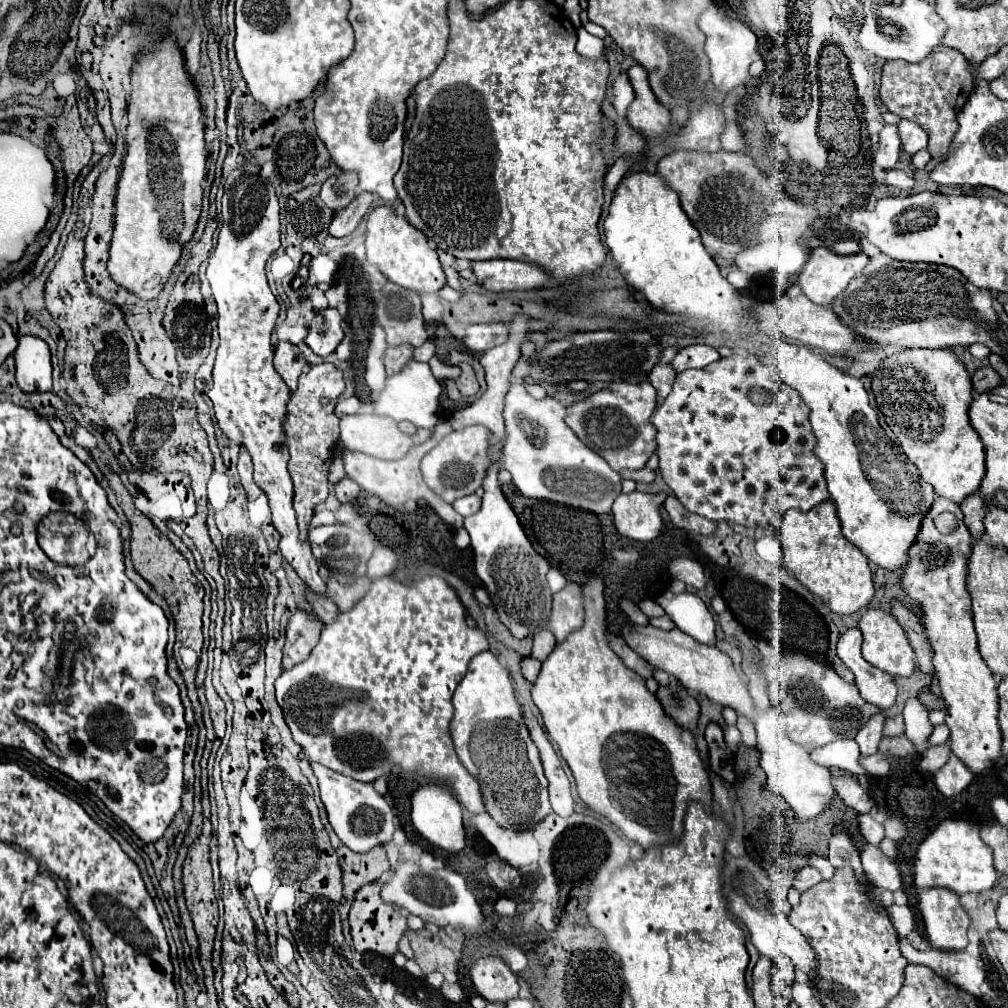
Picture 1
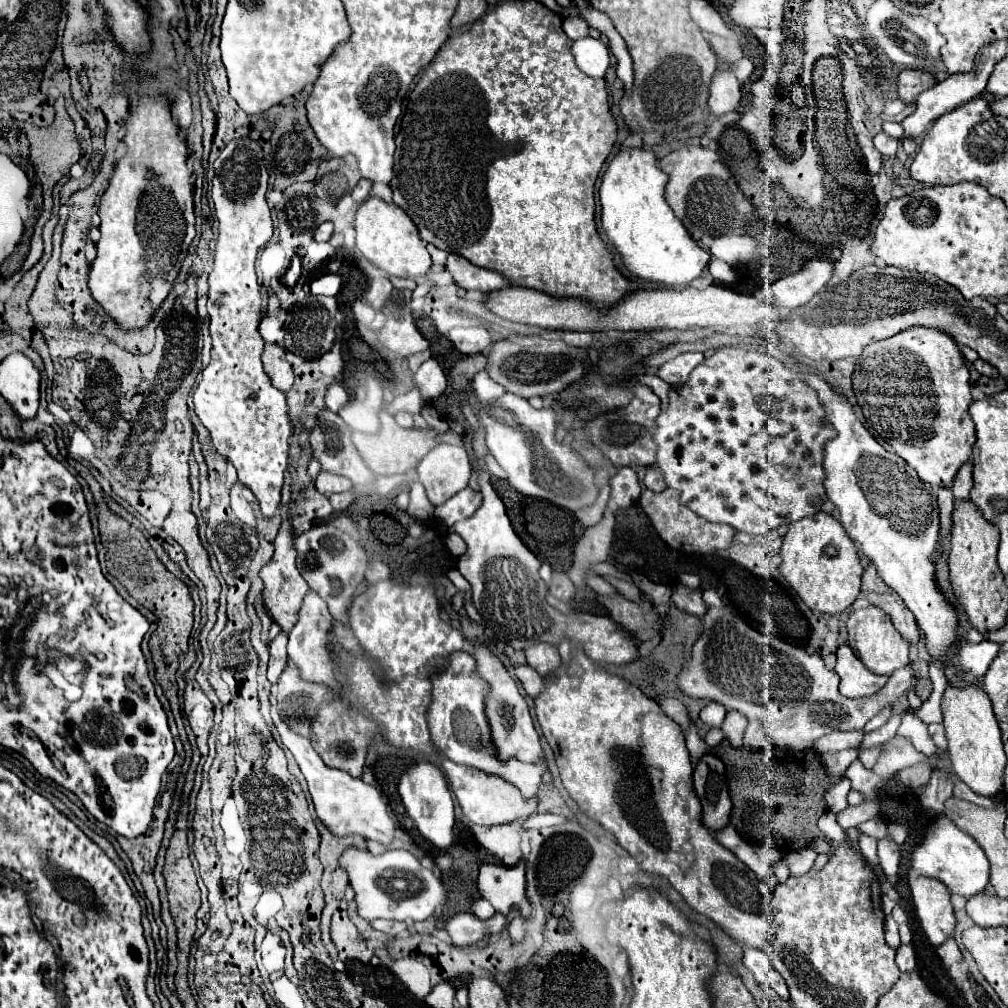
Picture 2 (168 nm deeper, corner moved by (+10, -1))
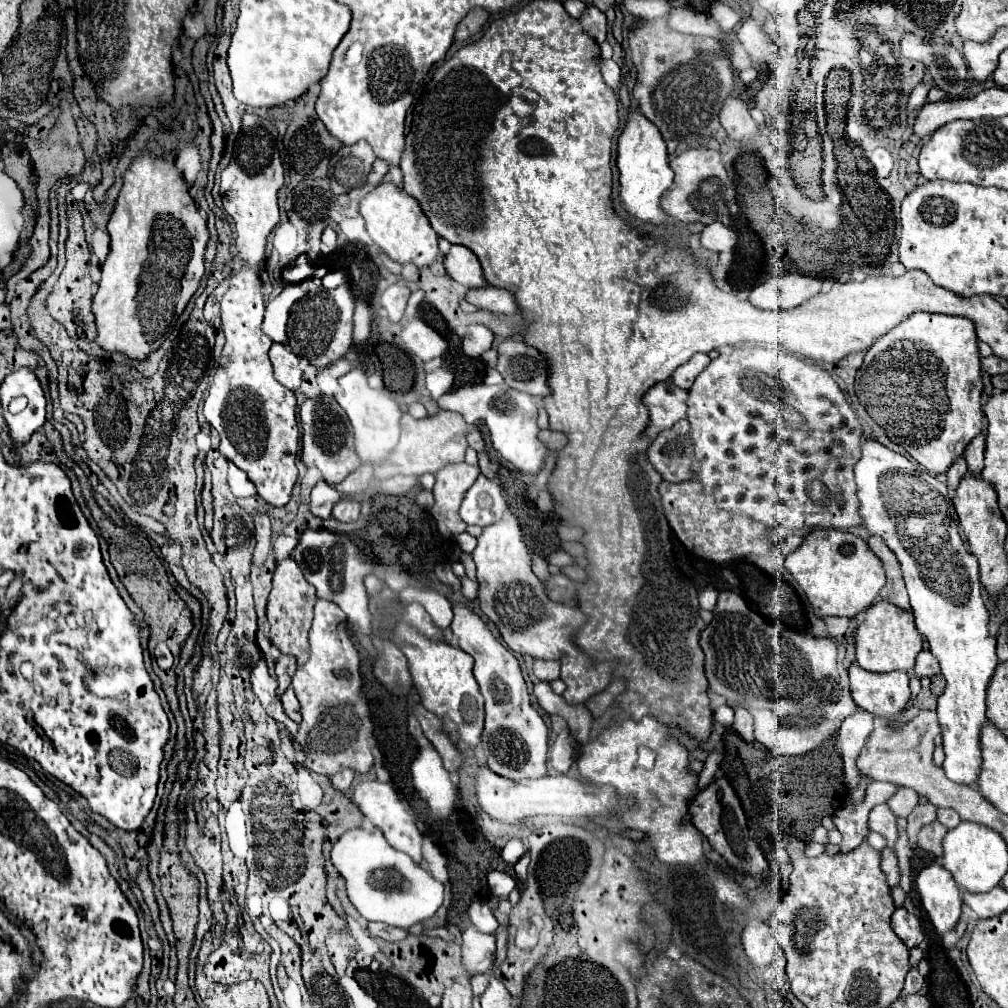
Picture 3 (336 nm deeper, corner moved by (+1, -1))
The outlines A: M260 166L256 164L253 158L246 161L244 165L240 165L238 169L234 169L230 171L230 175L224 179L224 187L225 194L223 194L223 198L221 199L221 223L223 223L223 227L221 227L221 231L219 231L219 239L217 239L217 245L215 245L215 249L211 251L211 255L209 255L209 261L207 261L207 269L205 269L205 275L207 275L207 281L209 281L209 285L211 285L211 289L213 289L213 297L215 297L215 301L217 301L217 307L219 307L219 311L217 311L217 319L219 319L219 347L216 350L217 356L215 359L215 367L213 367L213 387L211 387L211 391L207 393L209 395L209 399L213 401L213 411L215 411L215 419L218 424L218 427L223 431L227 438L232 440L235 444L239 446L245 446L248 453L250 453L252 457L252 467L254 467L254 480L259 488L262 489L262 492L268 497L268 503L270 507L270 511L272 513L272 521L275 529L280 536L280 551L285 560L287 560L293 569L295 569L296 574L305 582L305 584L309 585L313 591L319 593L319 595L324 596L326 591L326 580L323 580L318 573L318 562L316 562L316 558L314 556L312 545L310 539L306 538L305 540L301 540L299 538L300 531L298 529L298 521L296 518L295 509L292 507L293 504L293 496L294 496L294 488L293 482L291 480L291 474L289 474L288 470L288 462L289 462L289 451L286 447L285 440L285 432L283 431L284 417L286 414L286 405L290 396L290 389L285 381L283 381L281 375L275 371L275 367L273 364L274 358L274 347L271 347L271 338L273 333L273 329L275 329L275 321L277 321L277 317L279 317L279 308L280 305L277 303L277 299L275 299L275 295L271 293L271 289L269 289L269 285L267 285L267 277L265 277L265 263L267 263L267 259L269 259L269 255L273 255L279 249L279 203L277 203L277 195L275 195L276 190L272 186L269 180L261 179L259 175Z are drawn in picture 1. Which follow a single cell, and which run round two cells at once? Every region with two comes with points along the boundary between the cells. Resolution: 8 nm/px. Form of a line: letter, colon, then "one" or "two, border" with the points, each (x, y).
A: one

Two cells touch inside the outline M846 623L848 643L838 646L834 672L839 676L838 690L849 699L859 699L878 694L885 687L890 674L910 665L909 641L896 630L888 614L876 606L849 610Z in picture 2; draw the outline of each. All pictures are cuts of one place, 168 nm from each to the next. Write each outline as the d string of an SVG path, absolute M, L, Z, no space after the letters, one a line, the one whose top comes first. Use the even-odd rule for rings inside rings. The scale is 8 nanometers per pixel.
M876 606L868 608L856 608L849 610L846 623L848 636L848 646L863 666L873 672L873 674L890 676L897 669L910 665L910 651L912 649L909 641L896 630L888 614Z
M847 644L838 646L837 664L834 672L839 676L838 690L849 699L859 699L878 694L885 687L890 676L873 674L858 660Z

